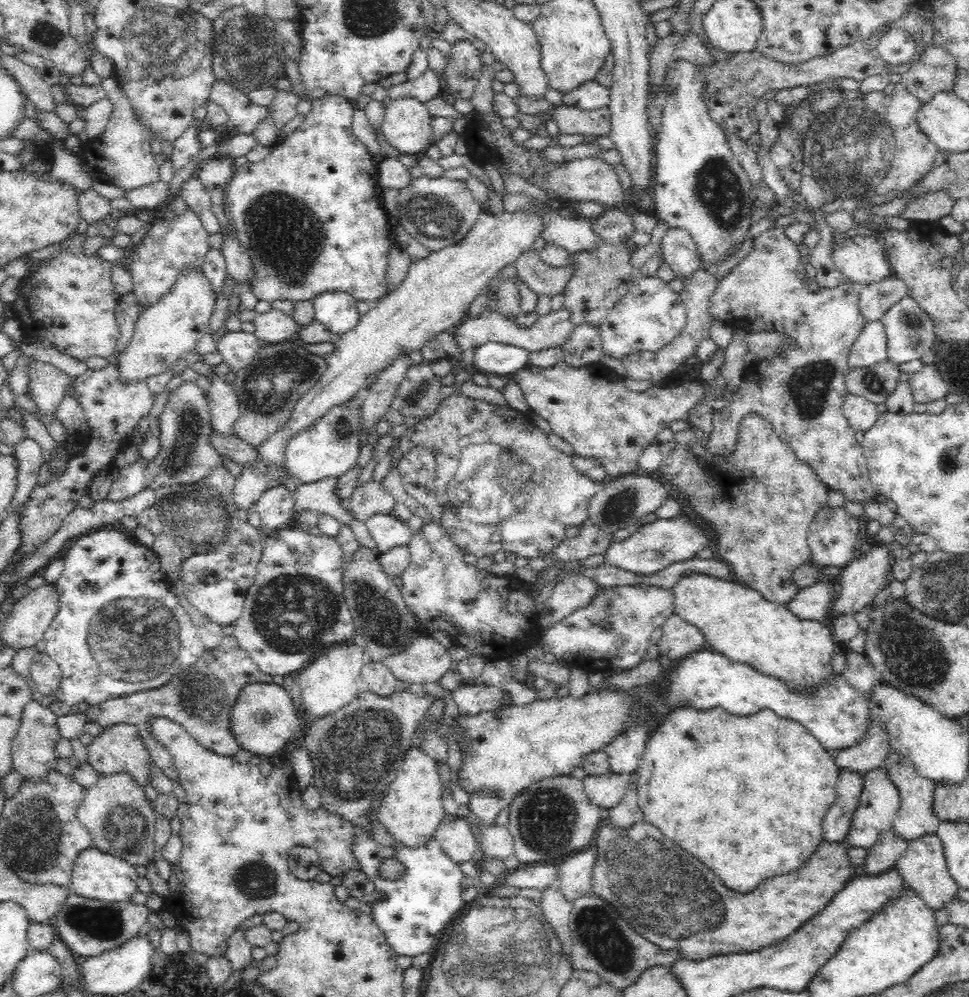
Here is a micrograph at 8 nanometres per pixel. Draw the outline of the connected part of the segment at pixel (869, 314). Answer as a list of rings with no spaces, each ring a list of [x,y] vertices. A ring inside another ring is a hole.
[[[889,274],[878,282],[859,286],[859,312],[866,321],[878,321],[881,314],[907,294],[904,280]]]

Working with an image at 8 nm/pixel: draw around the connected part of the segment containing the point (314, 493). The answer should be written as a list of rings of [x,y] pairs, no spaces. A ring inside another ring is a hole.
[[[330,478],[308,484],[297,483],[297,489],[293,492],[291,512],[300,514],[308,510],[316,515],[325,513],[341,525],[350,526],[355,516],[349,510],[348,504],[342,503],[335,494],[336,481],[336,478]]]

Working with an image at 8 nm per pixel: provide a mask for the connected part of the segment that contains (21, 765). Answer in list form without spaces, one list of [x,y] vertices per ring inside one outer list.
[[[32,700],[22,711],[22,722],[12,744],[12,768],[24,781],[40,782],[58,766],[58,750],[56,744],[62,738],[58,730],[58,716],[48,707]]]

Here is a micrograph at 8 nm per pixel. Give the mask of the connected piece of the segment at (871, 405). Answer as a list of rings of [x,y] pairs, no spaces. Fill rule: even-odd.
[[[848,393],[844,397],[841,411],[848,419],[848,424],[855,432],[868,430],[879,417],[876,411],[876,403],[854,393]]]

